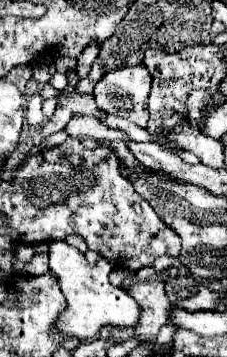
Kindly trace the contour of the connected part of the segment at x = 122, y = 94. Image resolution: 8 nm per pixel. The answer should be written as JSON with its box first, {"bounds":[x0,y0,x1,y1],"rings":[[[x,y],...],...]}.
{"bounds":[93,64,151,128],"rings":[[[143,64],[109,70],[93,88],[95,102],[107,114],[117,114],[141,128],[147,126],[151,76]]]}

